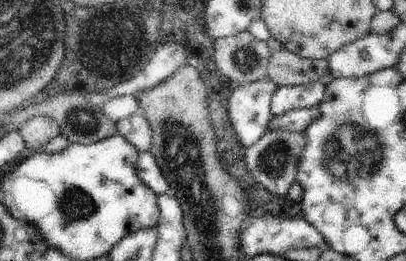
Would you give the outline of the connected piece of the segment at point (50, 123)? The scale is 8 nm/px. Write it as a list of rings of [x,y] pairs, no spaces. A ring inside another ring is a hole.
[[[40,115],[28,119],[18,131],[26,143],[26,153],[28,153],[40,147],[44,149],[48,143],[52,143],[60,135],[60,125],[56,123],[56,119]]]

